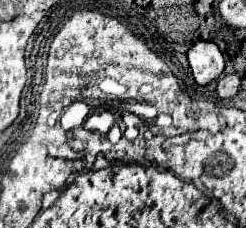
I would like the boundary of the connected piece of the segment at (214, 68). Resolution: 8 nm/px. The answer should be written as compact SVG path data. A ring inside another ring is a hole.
M200 40L186 52L186 56L192 76L200 86L216 80L224 70L224 56L214 42Z

